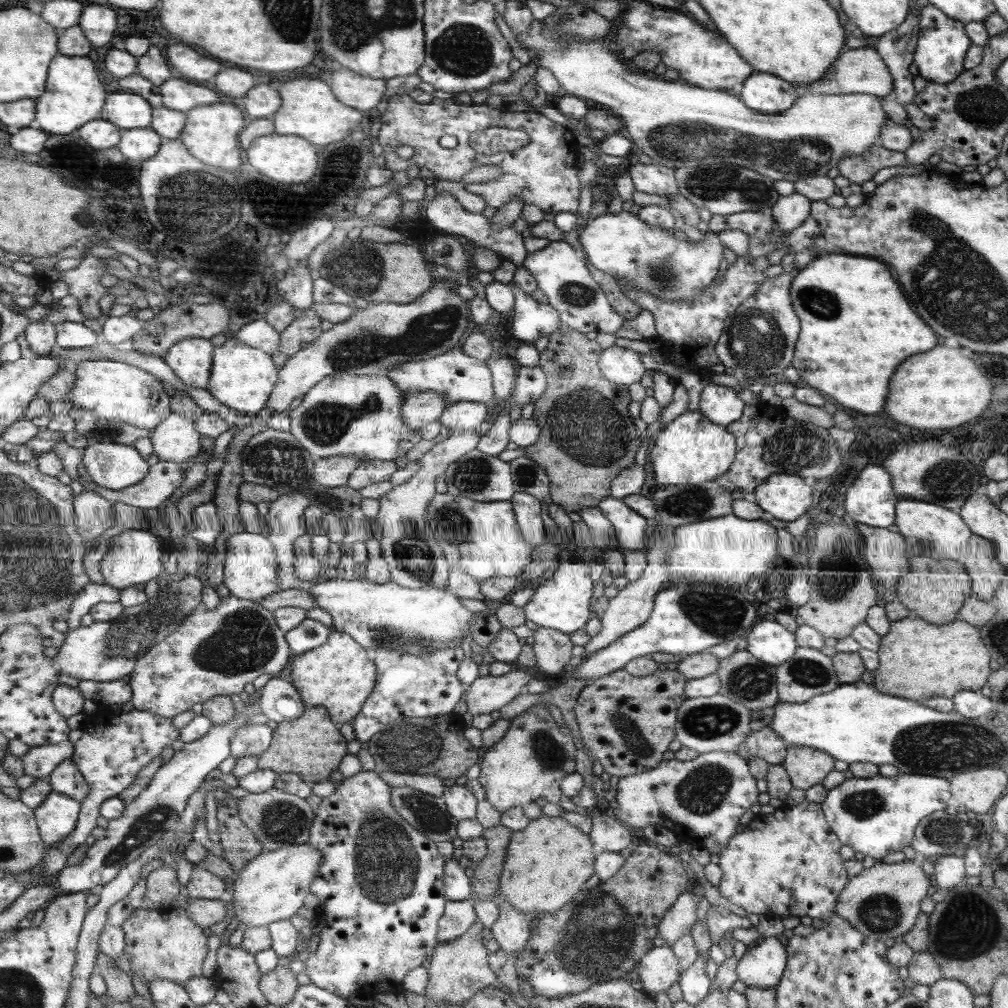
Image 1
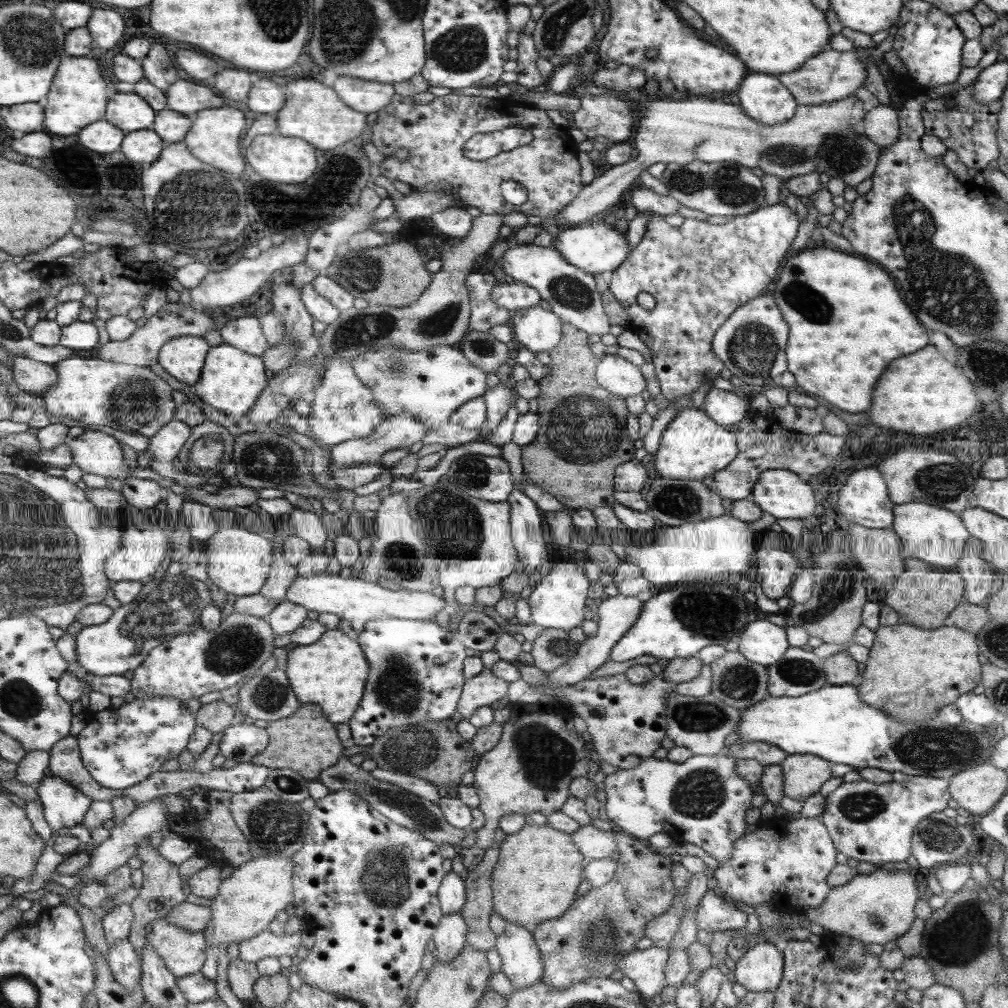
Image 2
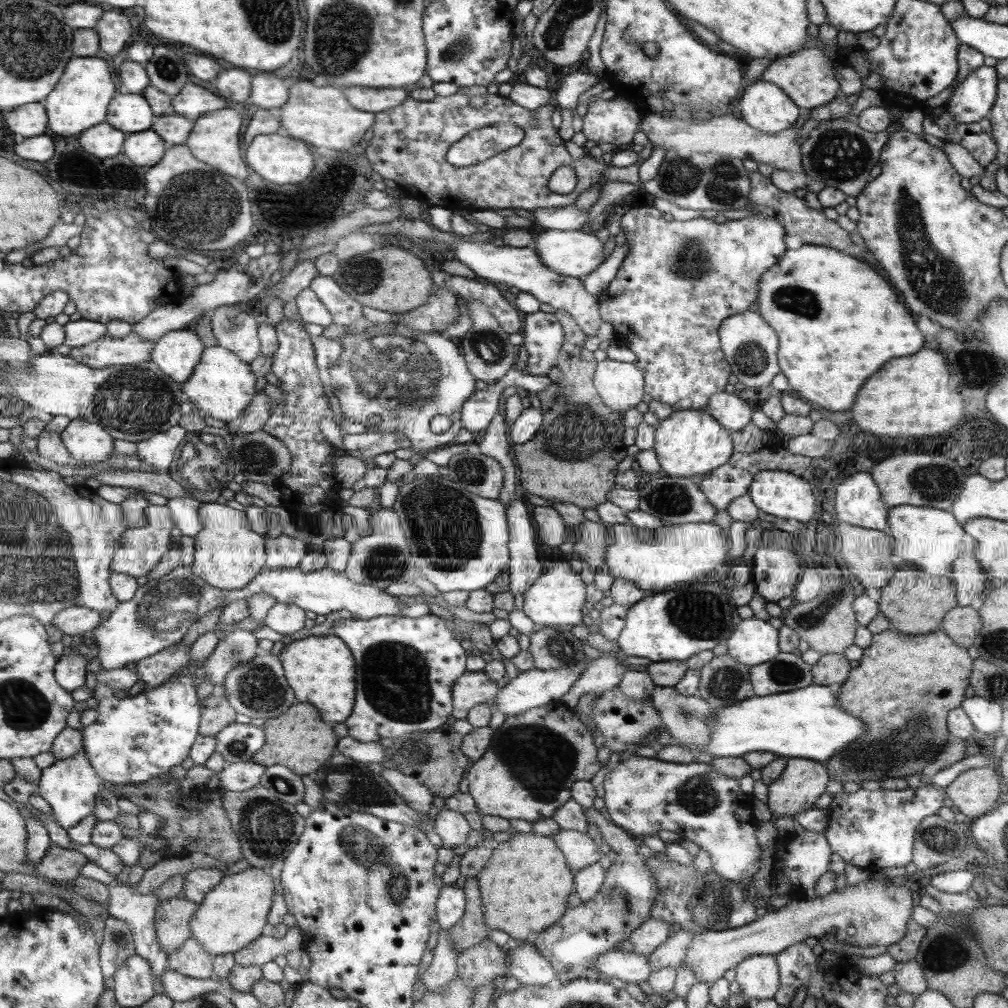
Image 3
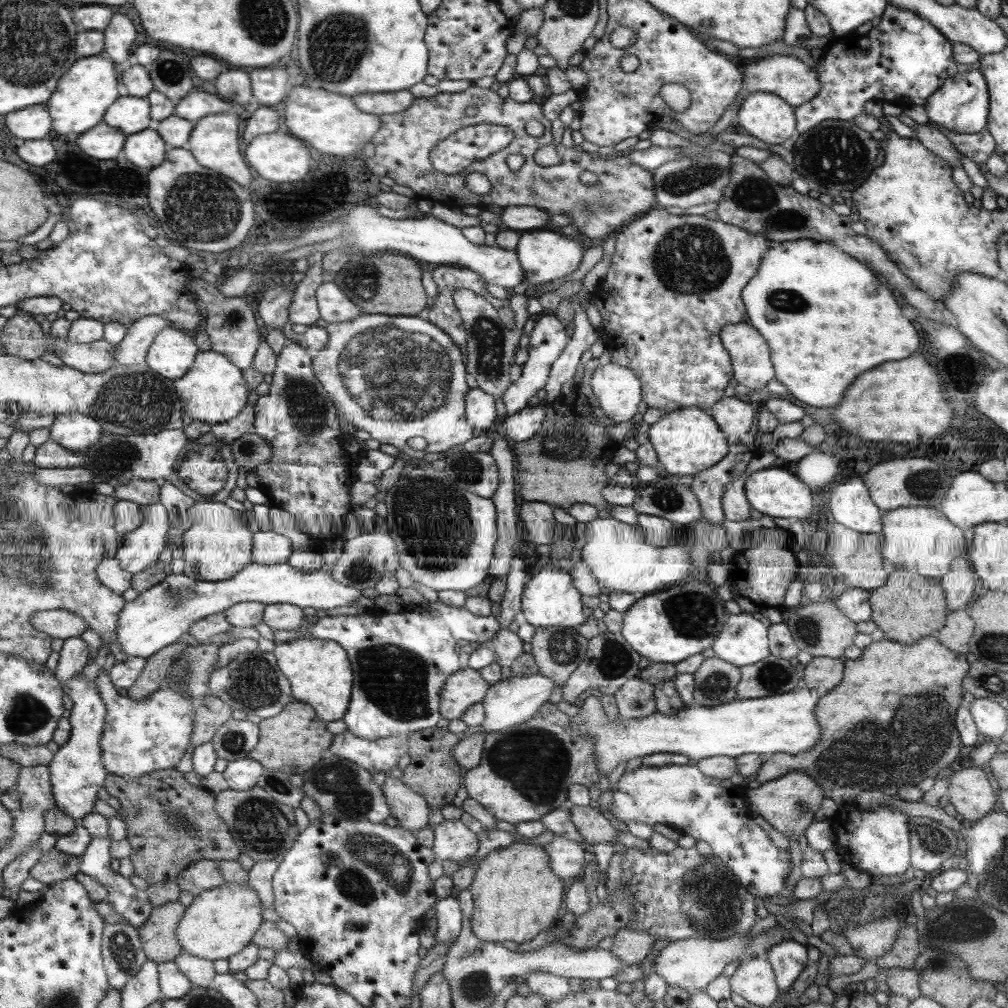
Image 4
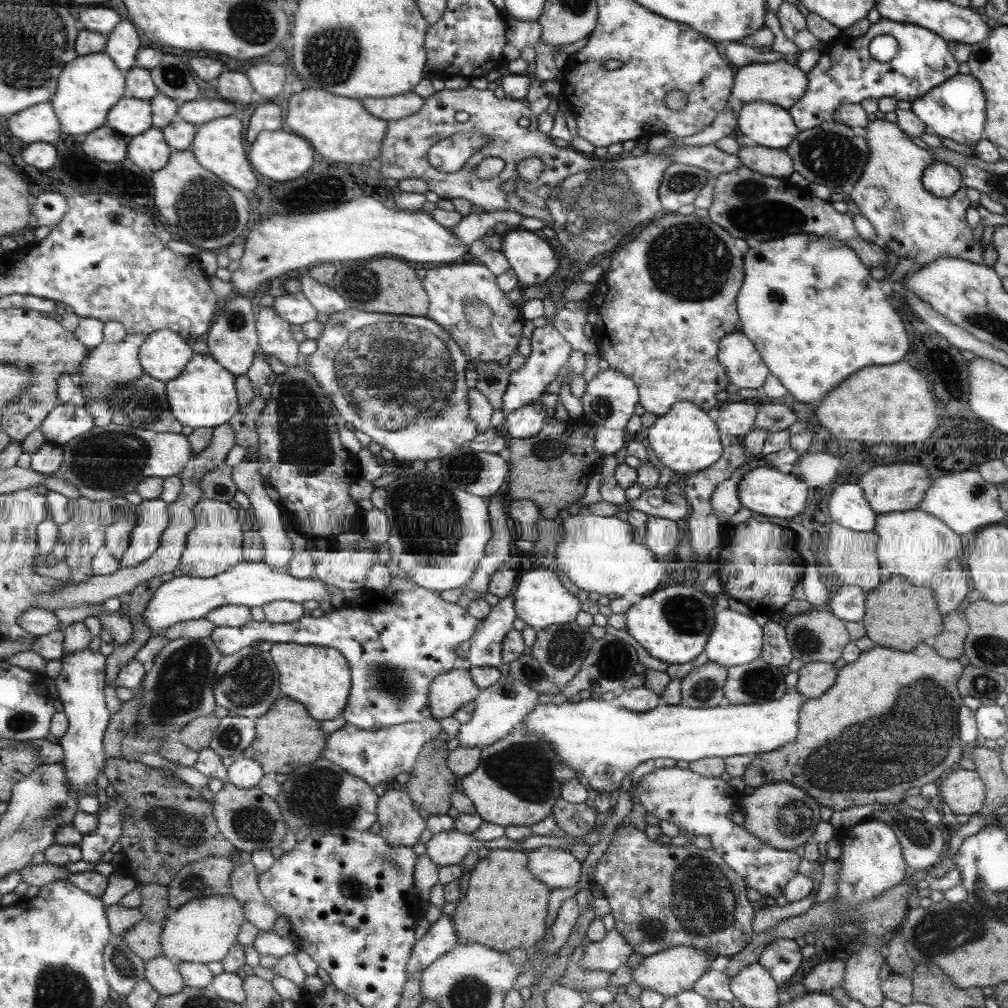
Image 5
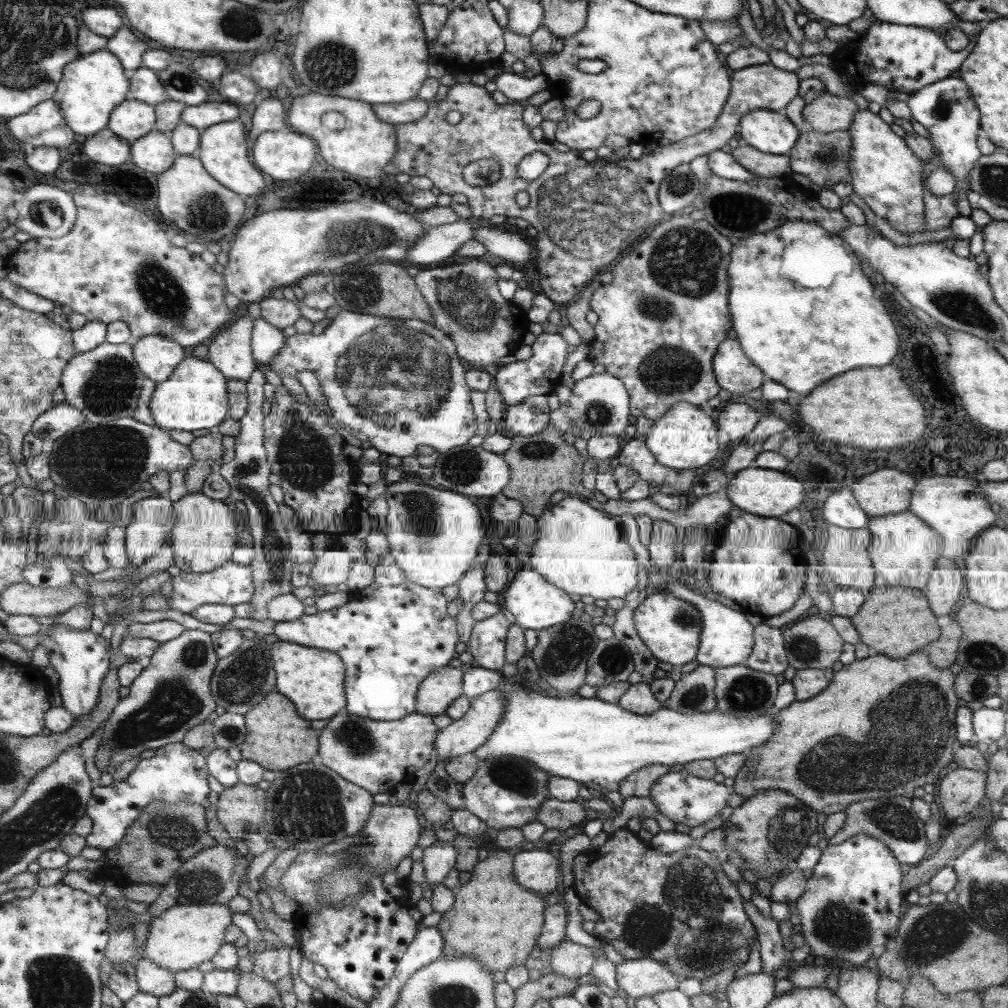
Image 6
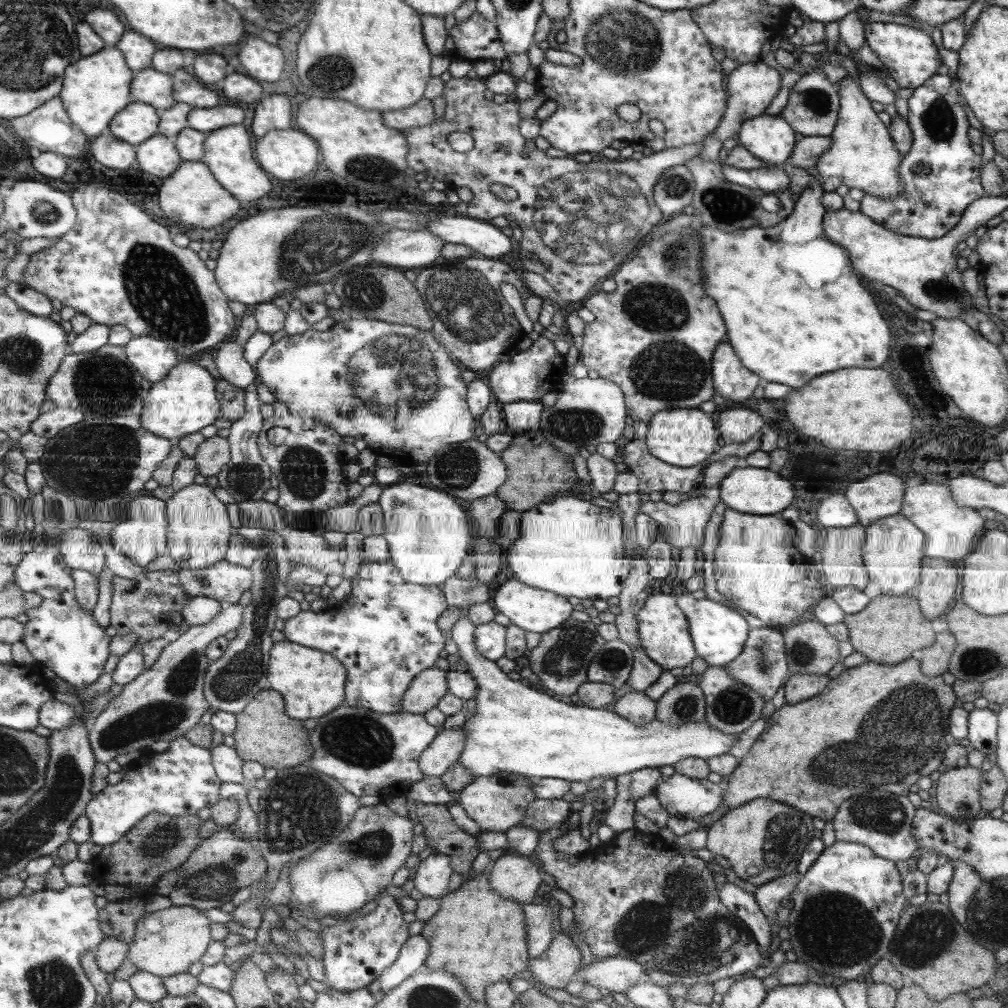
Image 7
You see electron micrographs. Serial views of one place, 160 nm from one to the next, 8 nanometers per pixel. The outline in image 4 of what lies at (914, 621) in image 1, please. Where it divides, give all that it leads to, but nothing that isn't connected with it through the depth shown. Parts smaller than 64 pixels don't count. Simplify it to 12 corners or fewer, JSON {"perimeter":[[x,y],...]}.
{"perimeter":[[873,641],[764,758],[837,805],[935,778],[961,750],[965,655]]}

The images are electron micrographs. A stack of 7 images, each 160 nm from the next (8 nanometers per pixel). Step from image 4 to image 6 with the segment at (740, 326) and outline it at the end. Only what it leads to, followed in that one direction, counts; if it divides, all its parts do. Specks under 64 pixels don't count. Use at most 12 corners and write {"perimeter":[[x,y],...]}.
{"perimeter":[[732,337],[714,356],[719,388],[745,394],[763,378]]}

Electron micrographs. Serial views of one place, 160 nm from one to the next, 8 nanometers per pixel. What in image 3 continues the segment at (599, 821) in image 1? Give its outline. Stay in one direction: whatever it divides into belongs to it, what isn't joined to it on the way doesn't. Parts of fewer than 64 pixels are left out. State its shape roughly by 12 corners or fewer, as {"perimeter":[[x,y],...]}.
{"perimeter":[[569,829],[551,837],[571,872],[603,855],[586,833]]}

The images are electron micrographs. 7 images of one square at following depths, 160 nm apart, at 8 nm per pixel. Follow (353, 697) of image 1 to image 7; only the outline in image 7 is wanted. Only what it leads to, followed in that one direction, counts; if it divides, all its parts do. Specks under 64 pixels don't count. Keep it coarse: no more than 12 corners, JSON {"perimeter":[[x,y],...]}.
{"perimeter":[[285,639],[270,648],[269,689],[287,716],[318,719],[344,702],[346,670]]}

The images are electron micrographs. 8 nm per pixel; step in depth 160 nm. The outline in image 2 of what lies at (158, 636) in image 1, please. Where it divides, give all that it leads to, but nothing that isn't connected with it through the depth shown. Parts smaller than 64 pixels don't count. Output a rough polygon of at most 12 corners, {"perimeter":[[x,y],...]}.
{"perimeter":[[208,581],[144,584],[105,624],[76,635],[90,675],[134,671],[160,644],[202,628]]}

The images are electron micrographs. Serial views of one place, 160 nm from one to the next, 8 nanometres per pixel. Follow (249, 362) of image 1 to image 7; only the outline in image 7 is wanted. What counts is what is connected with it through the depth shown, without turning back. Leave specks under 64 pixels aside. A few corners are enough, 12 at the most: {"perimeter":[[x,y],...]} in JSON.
{"perimeter":[[181,360],[147,386],[144,428],[171,442],[221,416],[218,381]]}

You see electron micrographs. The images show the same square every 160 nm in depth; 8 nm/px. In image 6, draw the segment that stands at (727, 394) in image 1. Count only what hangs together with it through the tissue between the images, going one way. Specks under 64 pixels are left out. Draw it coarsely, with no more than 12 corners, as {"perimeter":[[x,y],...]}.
{"perimeter":[[745,404],[717,410],[726,442],[743,440],[759,414]]}

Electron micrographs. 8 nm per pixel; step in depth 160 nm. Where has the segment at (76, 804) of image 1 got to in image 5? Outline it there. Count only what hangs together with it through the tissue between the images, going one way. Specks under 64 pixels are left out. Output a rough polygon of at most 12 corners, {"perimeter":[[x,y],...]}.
{"perimeter":[[64,654],[54,681],[69,717],[59,740],[72,791],[103,772],[112,717],[108,656]]}

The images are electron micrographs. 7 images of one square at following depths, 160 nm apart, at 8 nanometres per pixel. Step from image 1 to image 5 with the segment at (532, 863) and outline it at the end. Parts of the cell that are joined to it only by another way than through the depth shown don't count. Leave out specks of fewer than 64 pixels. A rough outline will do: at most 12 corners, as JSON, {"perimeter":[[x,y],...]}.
{"perimeter":[[493,849],[451,915],[457,944],[531,950],[549,888]]}

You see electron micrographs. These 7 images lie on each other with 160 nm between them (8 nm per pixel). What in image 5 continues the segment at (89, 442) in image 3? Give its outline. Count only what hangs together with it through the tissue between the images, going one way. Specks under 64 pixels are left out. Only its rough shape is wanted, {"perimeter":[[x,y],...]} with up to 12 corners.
{"perimeter":[[77,399],[59,403],[43,420],[48,443],[69,444],[95,426]]}

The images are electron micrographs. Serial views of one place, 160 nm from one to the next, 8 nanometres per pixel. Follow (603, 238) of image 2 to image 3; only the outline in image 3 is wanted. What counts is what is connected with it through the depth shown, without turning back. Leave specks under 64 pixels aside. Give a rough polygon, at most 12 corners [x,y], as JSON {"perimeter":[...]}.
{"perimeter":[[586,228],[539,230],[542,264],[583,278],[602,260],[603,243]]}

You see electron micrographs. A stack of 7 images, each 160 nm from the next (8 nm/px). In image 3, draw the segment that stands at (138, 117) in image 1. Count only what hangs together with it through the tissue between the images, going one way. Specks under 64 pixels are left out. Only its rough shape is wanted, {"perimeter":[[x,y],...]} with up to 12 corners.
{"perimeter":[[118,94],[107,122],[124,133],[153,128],[154,108],[143,95]]}

